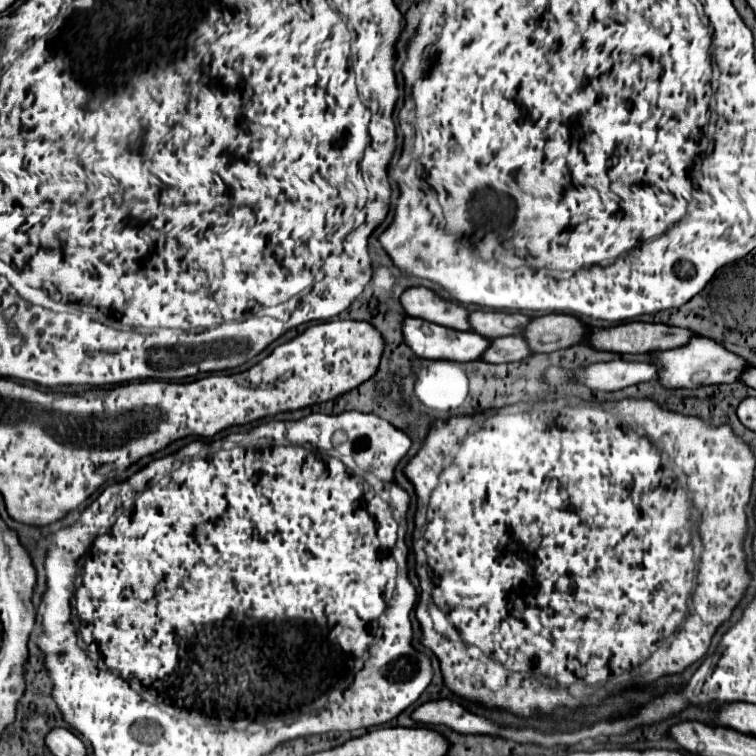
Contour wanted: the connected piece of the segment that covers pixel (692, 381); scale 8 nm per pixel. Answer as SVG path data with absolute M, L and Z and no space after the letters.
M694 337L688 345L670 349L670 351L658 351L650 353L654 363L658 365L658 381L664 387L686 387L696 389L702 385L716 385L716 383L734 383L742 375L742 371L748 369L748 363L738 357L736 353L728 351L722 343L716 343L706 337Z

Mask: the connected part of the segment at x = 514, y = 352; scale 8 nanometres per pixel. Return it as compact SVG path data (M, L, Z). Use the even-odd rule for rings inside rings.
M498 337L492 339L490 349L484 353L482 361L488 363L514 363L514 361L524 361L532 355L528 341L524 337Z

